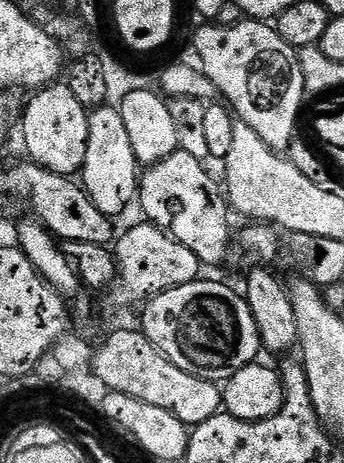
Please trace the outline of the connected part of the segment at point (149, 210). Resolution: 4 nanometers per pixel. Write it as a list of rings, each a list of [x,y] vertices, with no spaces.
[[[176,150],[163,162],[155,163],[138,179],[138,207],[144,210],[143,218],[169,232],[173,239],[186,245],[205,268],[216,267],[228,255],[228,236],[226,207],[216,200],[212,192],[214,182],[207,175],[204,164],[190,157],[190,153]]]

